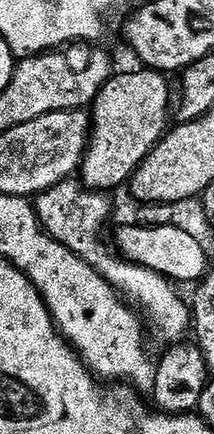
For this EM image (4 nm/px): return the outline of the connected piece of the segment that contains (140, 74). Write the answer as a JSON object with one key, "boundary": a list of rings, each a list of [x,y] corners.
{"boundary":[[[151,69],[140,71],[124,71],[113,74],[106,85],[98,93],[98,97],[90,108],[90,134],[88,150],[84,153],[84,162],[78,172],[79,182],[89,191],[112,193],[115,187],[120,187],[131,180],[132,175],[142,165],[142,161],[158,145],[158,141],[169,130],[168,106],[172,103],[172,91],[163,74]]]}

